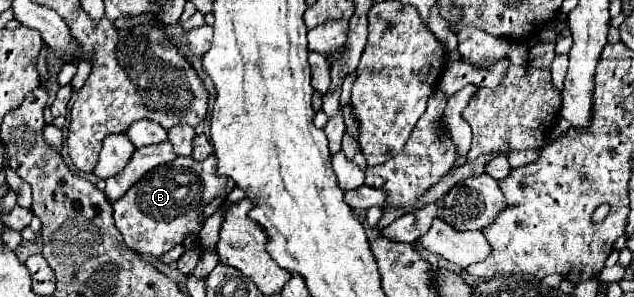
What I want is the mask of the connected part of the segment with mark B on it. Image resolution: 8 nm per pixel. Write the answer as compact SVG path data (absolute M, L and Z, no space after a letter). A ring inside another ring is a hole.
M176 156L172 162L150 170L120 200L112 202L114 222L130 250L158 258L174 246L182 244L186 236L196 236L204 226L204 222L200 220L204 208L212 200L228 196L232 190L232 178L216 174L214 156L208 156L202 162Z

